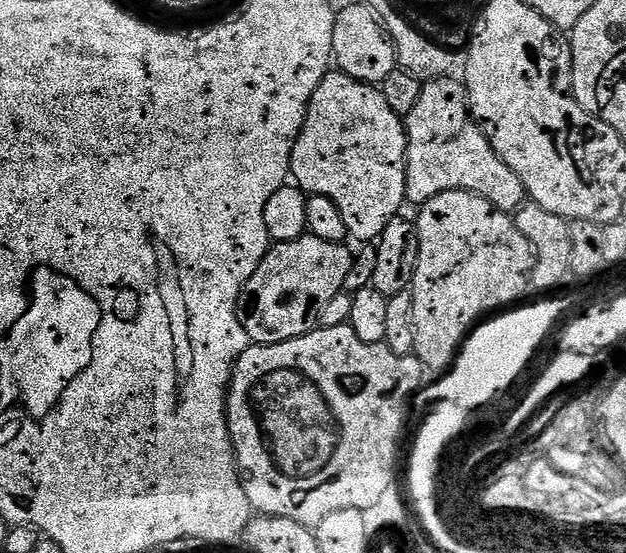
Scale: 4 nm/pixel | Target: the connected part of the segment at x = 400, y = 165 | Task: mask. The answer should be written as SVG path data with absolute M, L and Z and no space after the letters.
M331 71L327 73L326 78L320 83L320 87L316 87L316 91L312 95L310 109L306 112L306 118L304 119L304 127L292 147L290 177L292 178L293 184L301 189L303 193L312 197L332 199L332 203L336 203L336 207L340 207L340 215L344 215L344 227L351 238L355 237L358 241L370 241L370 243L377 242L382 232L388 227L388 223L395 220L395 218L401 214L398 212L401 211L402 205L405 206L407 204L406 126L403 118L398 117L396 111L392 111L392 107L388 107L388 99L384 99L381 88L373 85L365 85L364 82L352 79L347 73L341 71Z

